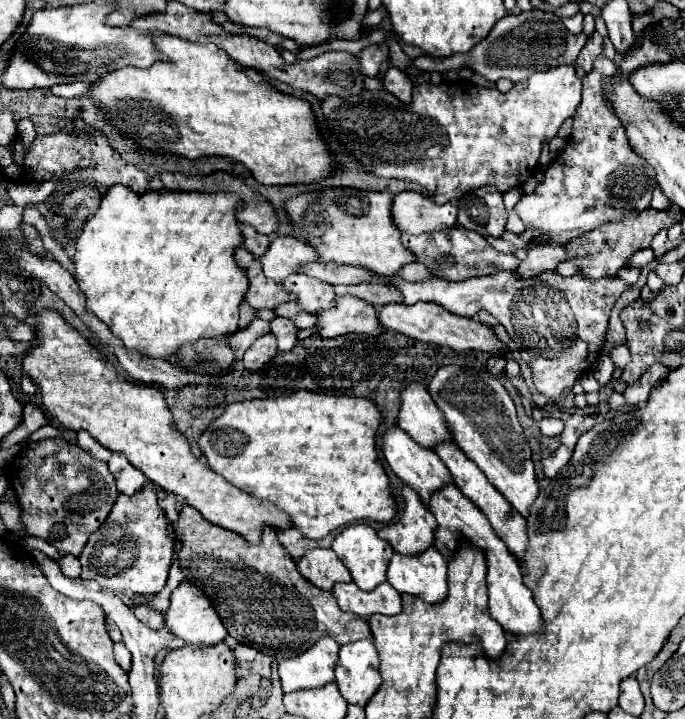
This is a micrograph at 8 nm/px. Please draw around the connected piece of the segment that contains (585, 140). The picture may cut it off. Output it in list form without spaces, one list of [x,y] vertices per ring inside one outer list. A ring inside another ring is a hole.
[[[604,54],[596,58],[592,72],[584,76],[582,102],[574,114],[574,128],[564,150],[544,172],[544,182],[514,206],[526,226],[542,228],[552,238],[550,244],[566,244],[602,224],[620,220],[624,212],[650,208],[654,170],[630,148],[620,120],[602,98],[602,76],[614,70],[614,62]]]

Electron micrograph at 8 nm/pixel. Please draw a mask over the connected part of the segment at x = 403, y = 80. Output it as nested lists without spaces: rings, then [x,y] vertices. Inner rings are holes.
[[[390,66],[382,78],[384,82],[384,88],[394,94],[400,102],[404,104],[410,104],[412,102],[412,80],[398,68]]]

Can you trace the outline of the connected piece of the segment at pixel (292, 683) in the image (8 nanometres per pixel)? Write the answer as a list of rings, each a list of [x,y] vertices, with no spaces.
[[[324,636],[318,644],[296,658],[282,660],[278,664],[278,674],[282,680],[282,690],[296,692],[306,688],[322,688],[334,682],[334,670],[338,666],[340,644]]]

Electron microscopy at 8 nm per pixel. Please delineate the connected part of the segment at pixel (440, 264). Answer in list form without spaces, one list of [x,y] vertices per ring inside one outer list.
[[[454,226],[454,228],[442,230],[442,232],[418,234],[418,236],[402,234],[402,244],[406,244],[406,248],[410,248],[416,254],[418,262],[428,266],[438,278],[446,278],[446,280],[468,280],[474,276],[490,276],[500,270],[514,272],[520,264],[520,260],[514,254],[496,252],[486,242],[484,236],[480,236],[478,232],[466,230],[462,226]]]

